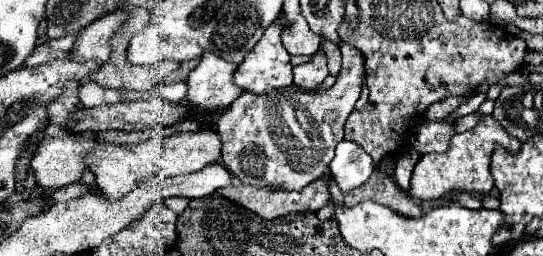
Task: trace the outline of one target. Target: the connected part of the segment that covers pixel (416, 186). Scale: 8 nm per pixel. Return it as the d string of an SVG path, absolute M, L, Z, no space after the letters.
M491 114L481 116L481 120L477 122L475 128L471 128L463 134L455 134L449 140L447 152L421 156L421 160L415 164L415 170L413 170L409 194L419 202L437 200L443 194L453 192L453 190L471 192L471 194L475 194L475 192L489 194L493 188L493 176L489 172L489 162L491 162L491 154L493 154L495 144L501 144L509 152L517 152L517 148L521 146L521 142L517 138L509 136L505 132L505 128L501 124L497 124L497 120Z

